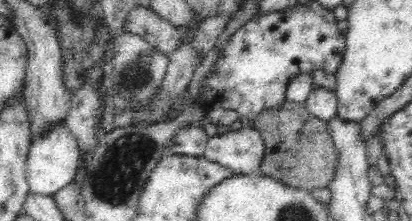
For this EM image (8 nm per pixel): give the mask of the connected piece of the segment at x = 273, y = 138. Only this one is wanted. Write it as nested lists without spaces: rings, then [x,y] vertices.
[[[283,99],[278,105],[257,114],[253,127],[260,132],[264,142],[259,173],[308,192],[315,188],[328,188],[335,178],[339,157],[326,122],[312,115],[304,103]]]

